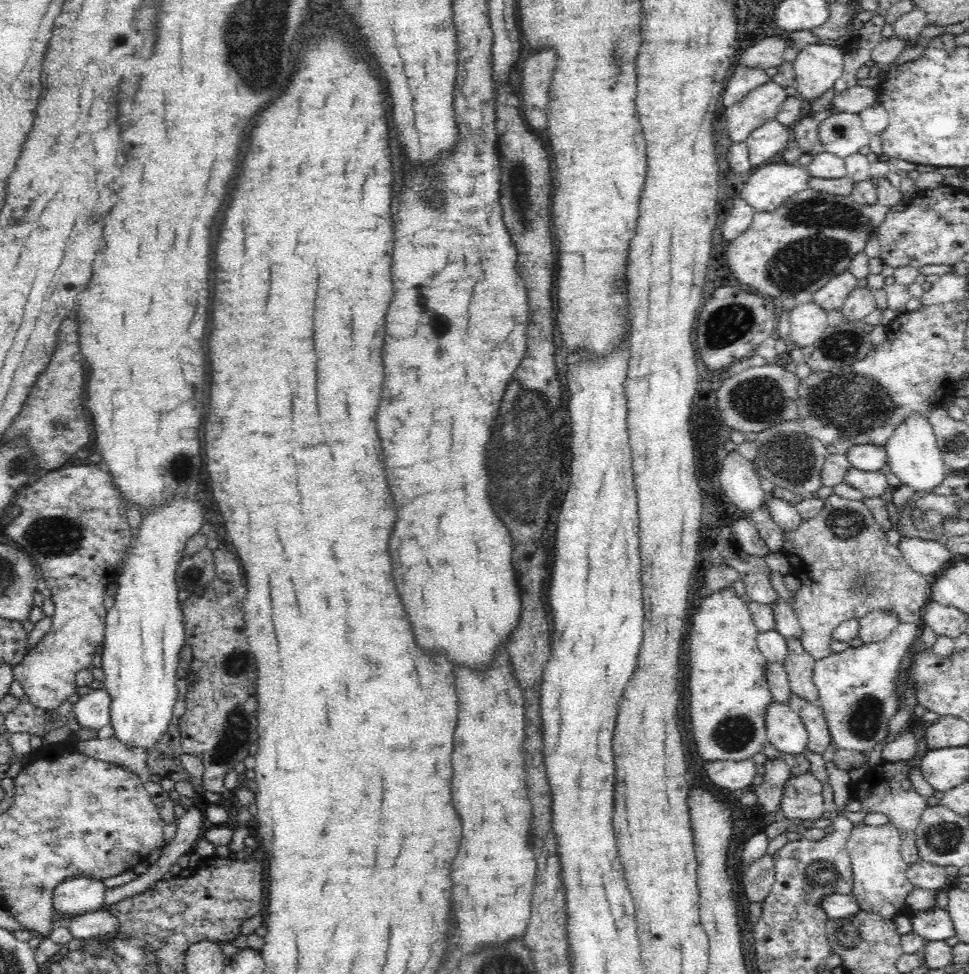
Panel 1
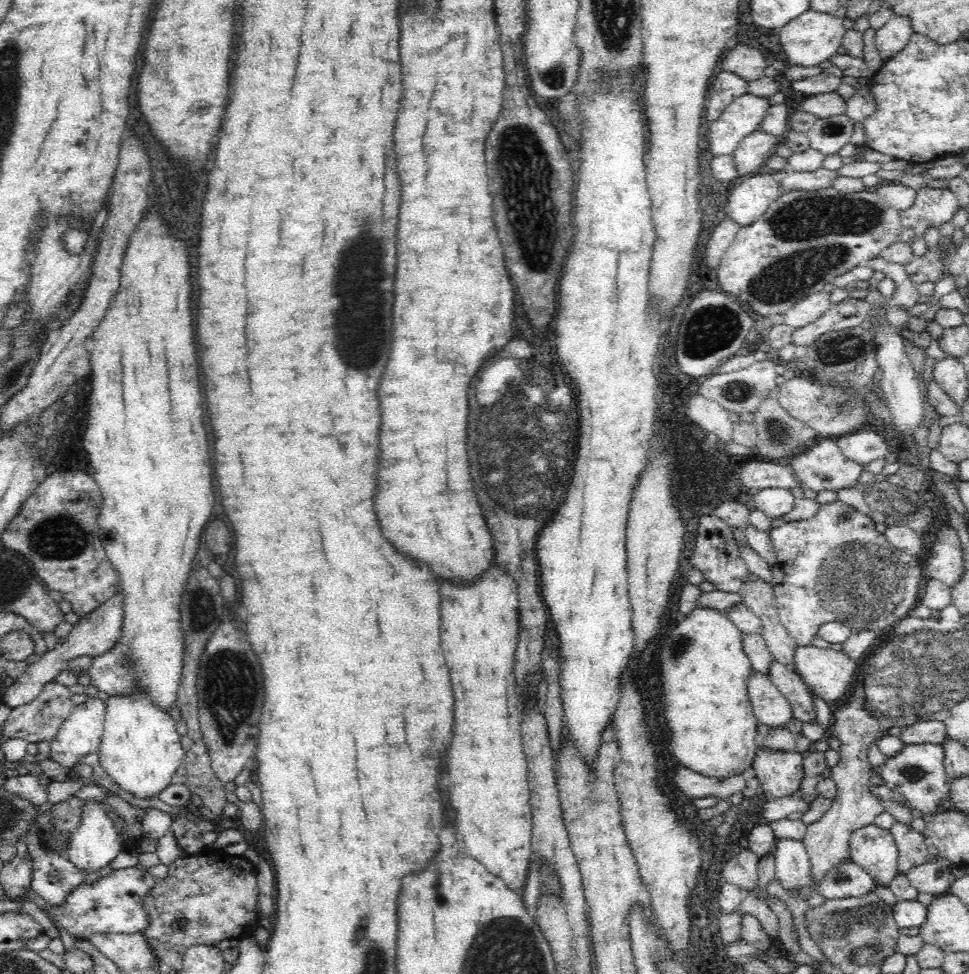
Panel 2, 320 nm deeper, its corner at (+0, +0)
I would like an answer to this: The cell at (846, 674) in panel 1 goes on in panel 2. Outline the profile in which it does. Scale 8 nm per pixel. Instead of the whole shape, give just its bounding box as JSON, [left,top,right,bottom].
[795,645,858,704]

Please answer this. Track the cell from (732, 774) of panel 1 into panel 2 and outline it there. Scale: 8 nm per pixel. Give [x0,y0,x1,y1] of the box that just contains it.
[670,766,746,799]

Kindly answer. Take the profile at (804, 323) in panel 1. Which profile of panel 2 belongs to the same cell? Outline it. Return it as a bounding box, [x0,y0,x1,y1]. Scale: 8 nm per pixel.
[784,292,830,330]

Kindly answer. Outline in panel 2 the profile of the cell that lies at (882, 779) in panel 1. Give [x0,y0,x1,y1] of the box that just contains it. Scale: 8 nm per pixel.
[889,821,930,875]

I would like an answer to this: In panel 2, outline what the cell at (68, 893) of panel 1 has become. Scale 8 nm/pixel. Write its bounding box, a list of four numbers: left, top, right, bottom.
[66,800,122,876]

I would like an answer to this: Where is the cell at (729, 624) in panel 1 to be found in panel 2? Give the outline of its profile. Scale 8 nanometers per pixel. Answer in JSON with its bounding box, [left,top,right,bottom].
[658,607,759,780]

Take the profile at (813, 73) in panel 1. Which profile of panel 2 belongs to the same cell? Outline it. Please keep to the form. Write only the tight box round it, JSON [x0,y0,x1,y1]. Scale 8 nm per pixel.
[776,8,846,67]

